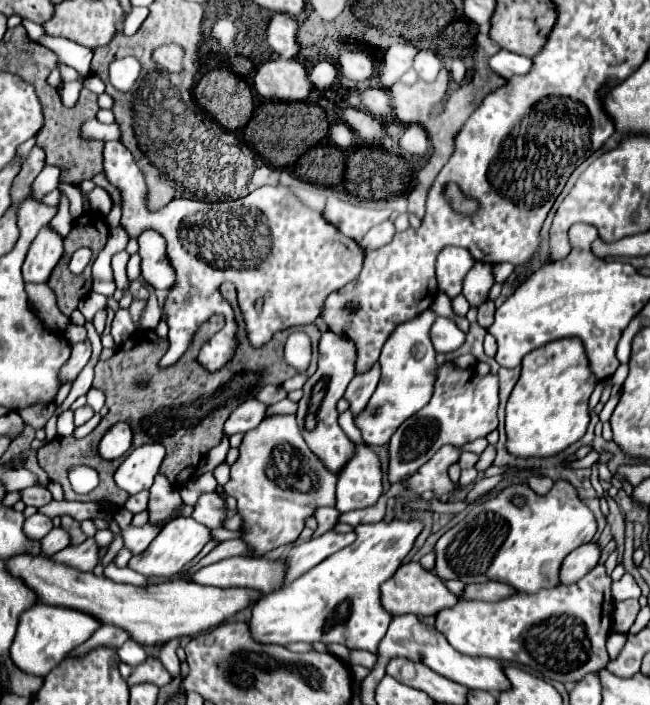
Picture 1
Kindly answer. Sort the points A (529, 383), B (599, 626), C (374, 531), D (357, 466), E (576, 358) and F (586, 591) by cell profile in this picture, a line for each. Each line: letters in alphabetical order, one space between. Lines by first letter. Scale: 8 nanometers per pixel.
A E
B F
C
D

